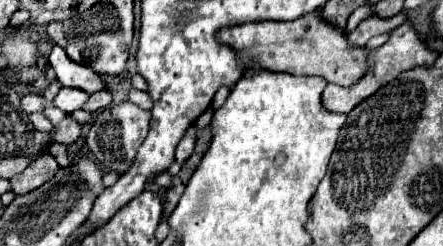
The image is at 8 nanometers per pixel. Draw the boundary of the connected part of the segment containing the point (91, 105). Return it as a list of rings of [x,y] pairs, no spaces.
[[[102,90],[102,92],[94,92],[94,94],[90,94],[90,100],[82,106],[82,110],[86,110],[86,112],[94,112],[94,110],[98,110],[98,108],[106,108],[106,106],[110,106],[110,102],[112,102],[112,96],[110,96],[106,90]]]

